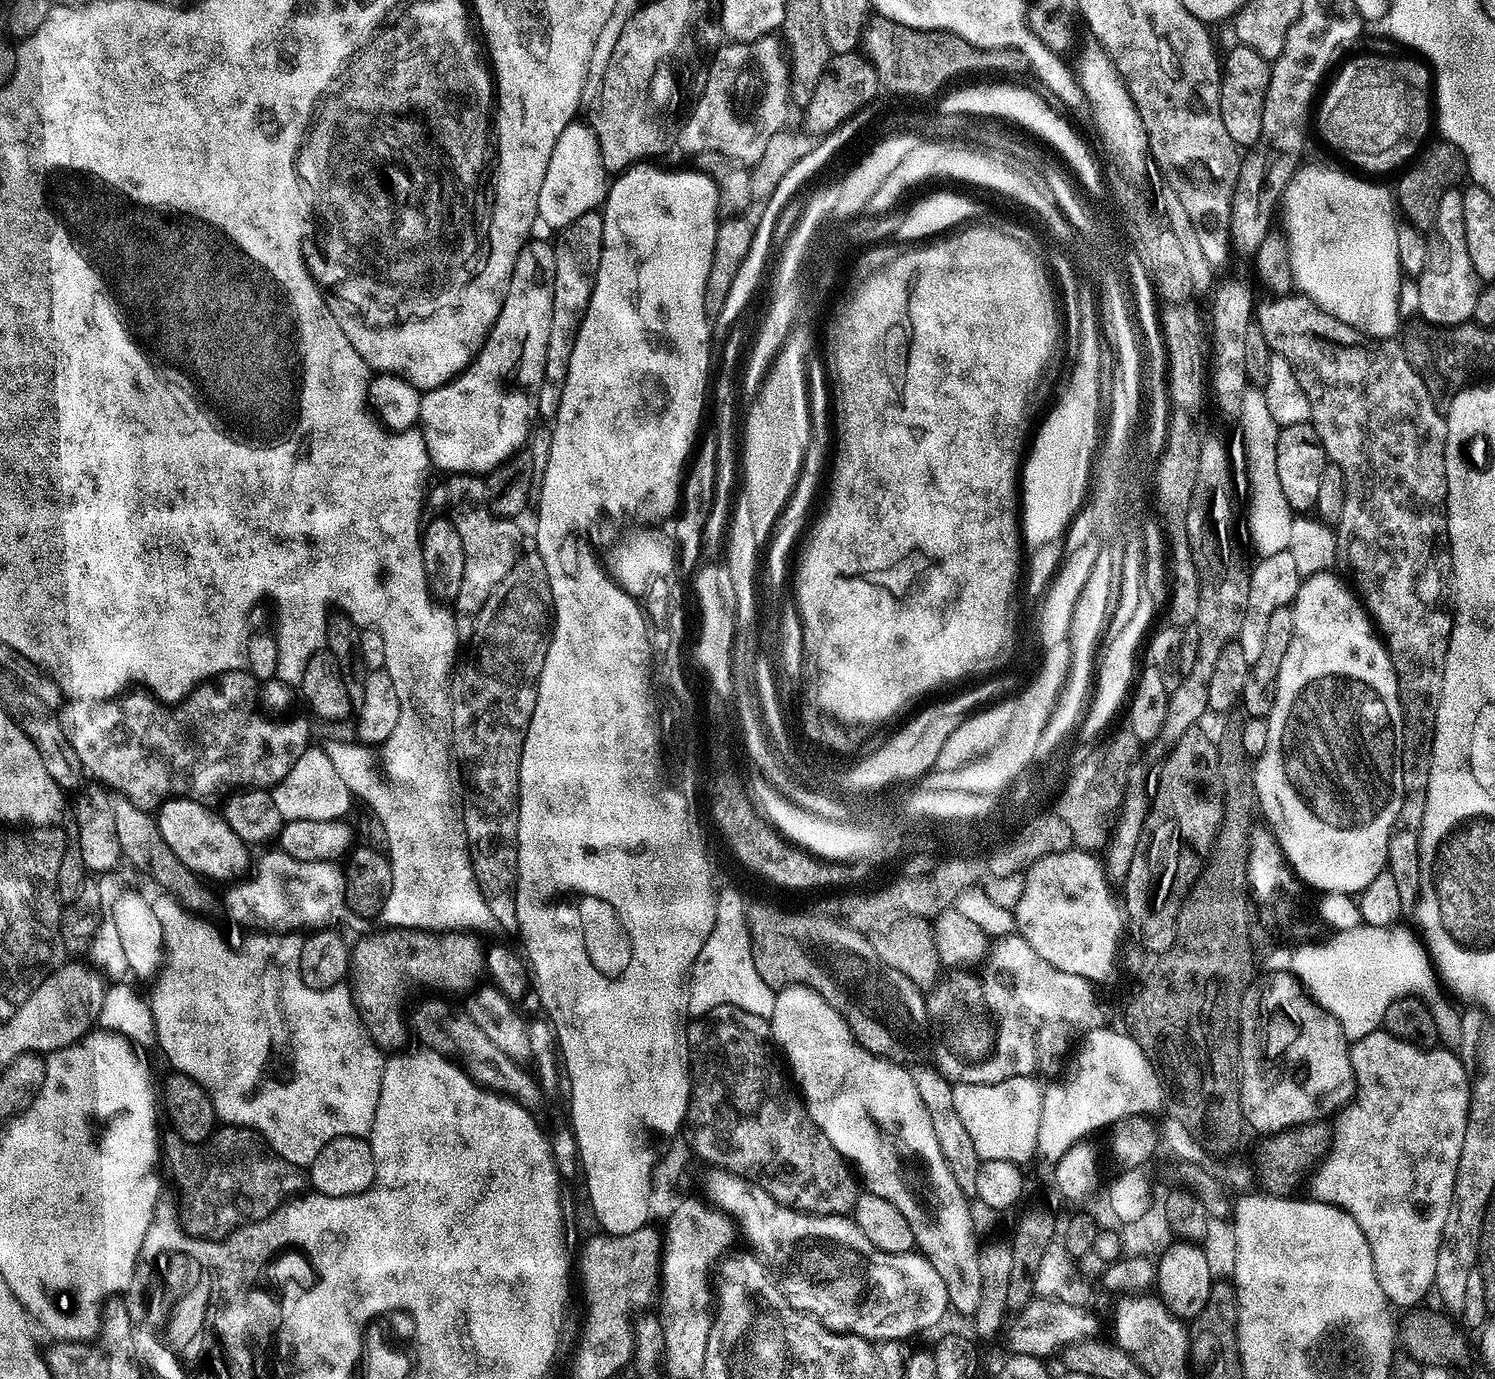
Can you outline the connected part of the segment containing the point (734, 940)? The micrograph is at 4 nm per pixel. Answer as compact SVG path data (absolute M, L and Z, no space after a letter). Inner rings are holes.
M723 888L716 893L714 930L710 930L710 938L706 938L706 946L702 946L692 967L688 985L688 1015L692 1018L707 1016L718 1006L729 1004L750 1010L750 1014L771 1018L776 992L766 986L766 982L762 982L762 974L758 974L758 966L754 966L752 934L748 930L745 908L746 897L736 888Z

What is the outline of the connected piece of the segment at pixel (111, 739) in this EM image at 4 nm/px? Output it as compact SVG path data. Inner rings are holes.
M251 671L224 672L221 676L214 676L211 680L204 681L190 695L185 696L180 703L173 705L163 703L151 694L140 694L144 696L121 694L115 700L68 702L59 709L60 725L66 734L66 738L70 738L70 746L74 746L74 754L78 754L85 773L92 775L93 772L98 779L105 780L105 782L100 782L103 782L105 785L113 784L116 790L119 790L123 795L131 796L137 802L148 802L144 800L152 800L155 796L160 796L159 798L173 796L208 798L204 796L218 791L223 784L236 784L232 786L274 786L292 769L294 762L304 753L305 748L309 747L308 724L300 716L294 717L293 720L267 720L260 713L260 710L262 711L262 688L258 680L256 684L255 678L257 677Z

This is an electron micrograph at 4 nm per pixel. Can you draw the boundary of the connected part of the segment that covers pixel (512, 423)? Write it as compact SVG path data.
M529 239L520 247L514 262L514 270L508 279L496 321L484 339L484 345L456 376L436 388L427 389L420 398L419 427L428 447L428 459L445 474L488 474L509 459L517 450L525 447L532 416L537 415L536 399L544 381L546 342L550 338L552 317L552 281L554 262L552 244L549 241Z

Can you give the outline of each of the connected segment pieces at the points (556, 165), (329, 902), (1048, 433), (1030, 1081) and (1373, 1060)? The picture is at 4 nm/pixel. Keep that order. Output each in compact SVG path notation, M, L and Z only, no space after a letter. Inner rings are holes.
M580 123L568 124L566 130L558 134L538 190L537 217L544 219L552 230L564 228L582 214L599 209L608 194L610 176L600 157L596 136L587 123Z
M278 850L276 854L267 856L264 862L264 868L257 869L255 874L258 875L258 880L246 888L248 898L252 898L254 906L278 906L278 926L290 926L295 930L302 930L304 926L308 928L320 928L327 925L327 922L338 909L343 909L345 905L345 882L343 869L331 861L298 861L292 859L288 854Z
M1091 304L1079 305L1080 350L1074 370L1039 428L1022 466L1020 521L1025 549L1031 553L1028 580L1042 586L1049 585L1058 569L1060 556L1056 554L1056 540L1083 505L1089 489L1092 459L1100 440L1100 338L1096 312Z
M1015 1076L997 1084L953 1083L954 1110L962 1118L962 1126L970 1133L970 1142L978 1150L981 1161L1001 1159L1019 1166L1035 1157L1038 1126L1042 1118L1044 1094L1042 1084L1032 1076Z
M1377 1030L1366 1034L1366 1038L1355 1041L1351 1045L1350 1051L1356 1075L1356 1094L1352 1103L1339 1113L1340 1125L1338 1123L1335 1125L1332 1149L1326 1153L1322 1163L1311 1177L1311 1195L1317 1200L1323 1200L1325 1204L1332 1204L1336 1208L1341 1208L1343 1212L1348 1212L1350 1218L1354 1218L1354 1222L1358 1222L1362 1234L1366 1234L1366 1242L1370 1242L1376 1277L1386 1294L1389 1305L1395 1306L1397 1309L1400 1307L1400 1310L1412 1310L1423 1301L1420 1299L1430 1292L1436 1283L1438 1246L1442 1238L1442 1226L1446 1226L1446 1214L1450 1214L1450 1202L1458 1174L1458 1158L1462 1154L1462 1138L1466 1134L1470 1076L1468 1080L1468 1072L1464 1069L1463 1062L1452 1053L1455 1051L1444 1046L1424 1047L1412 1044L1409 1040L1399 1040L1398 1037L1390 1035L1386 1030Z

